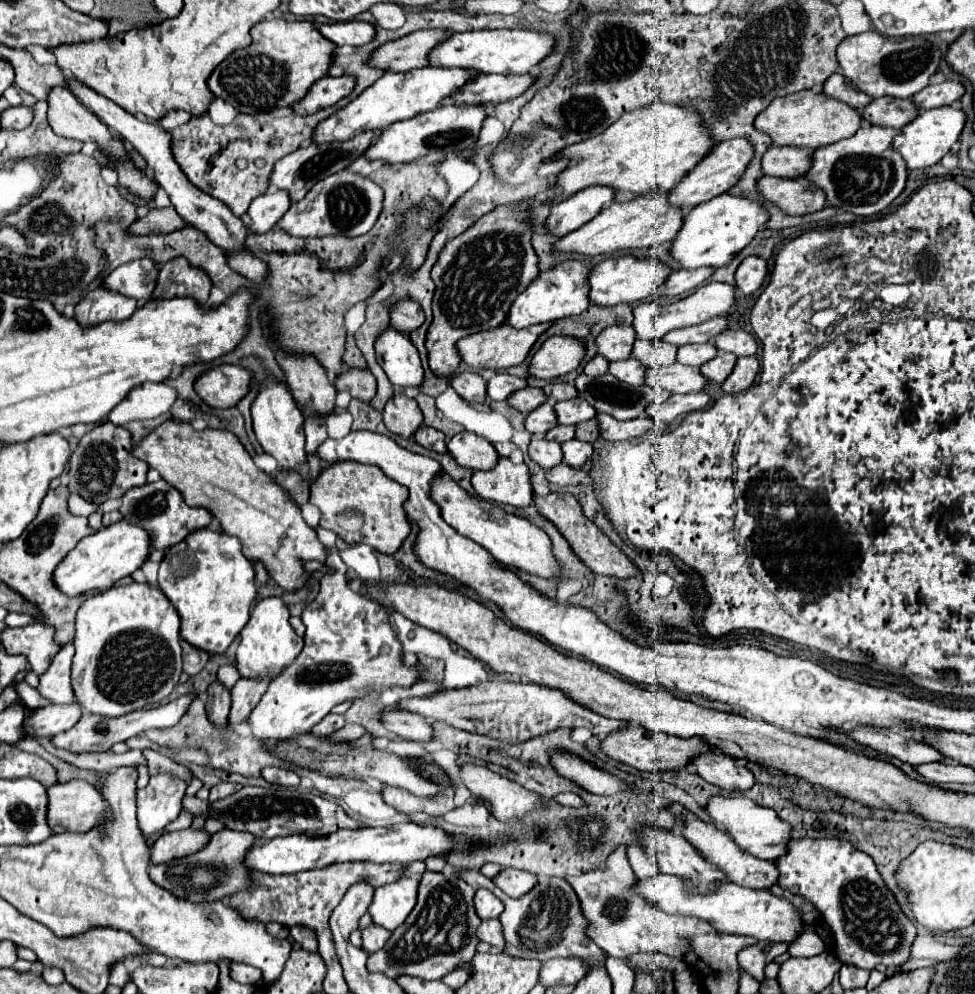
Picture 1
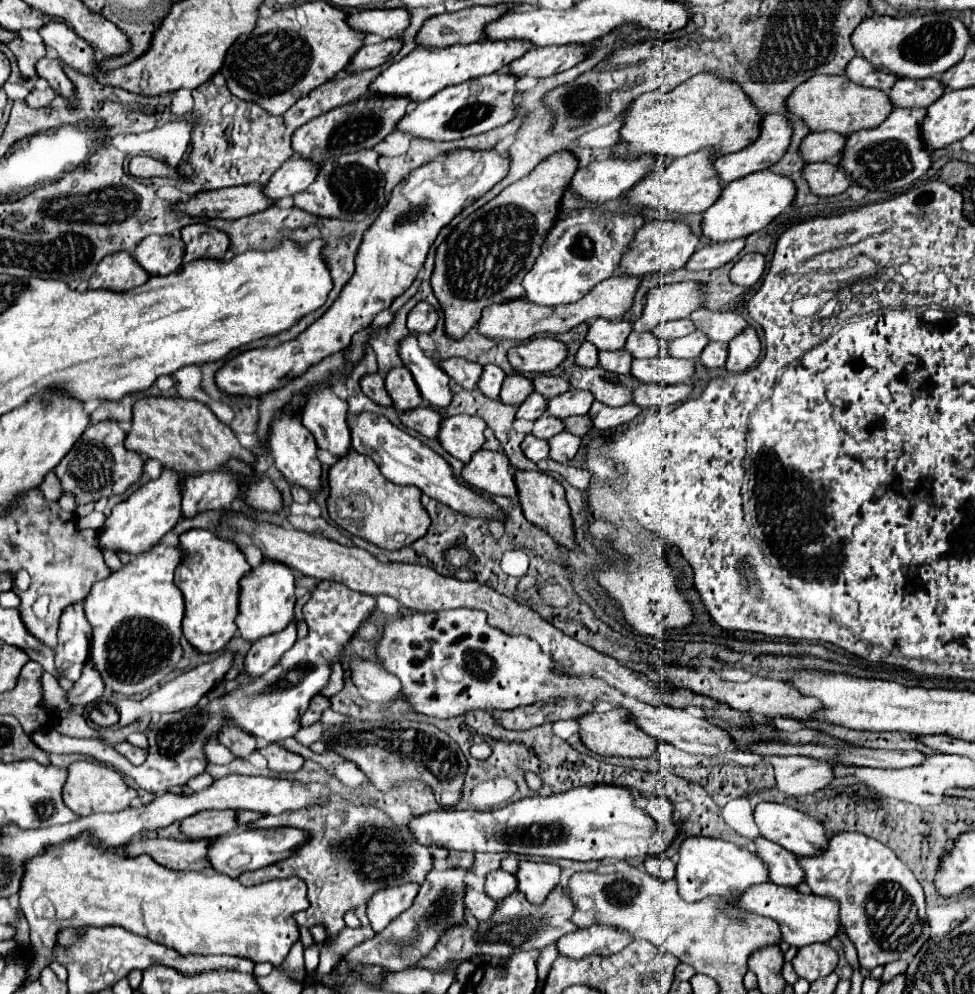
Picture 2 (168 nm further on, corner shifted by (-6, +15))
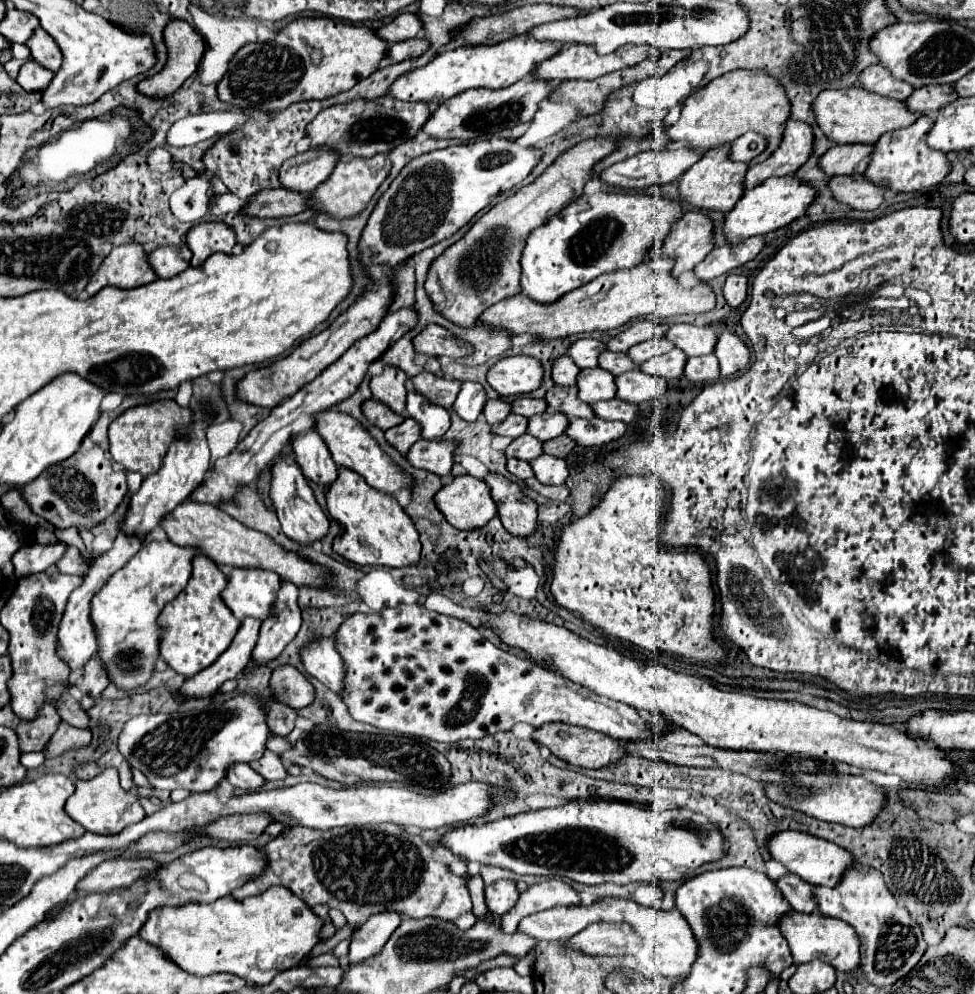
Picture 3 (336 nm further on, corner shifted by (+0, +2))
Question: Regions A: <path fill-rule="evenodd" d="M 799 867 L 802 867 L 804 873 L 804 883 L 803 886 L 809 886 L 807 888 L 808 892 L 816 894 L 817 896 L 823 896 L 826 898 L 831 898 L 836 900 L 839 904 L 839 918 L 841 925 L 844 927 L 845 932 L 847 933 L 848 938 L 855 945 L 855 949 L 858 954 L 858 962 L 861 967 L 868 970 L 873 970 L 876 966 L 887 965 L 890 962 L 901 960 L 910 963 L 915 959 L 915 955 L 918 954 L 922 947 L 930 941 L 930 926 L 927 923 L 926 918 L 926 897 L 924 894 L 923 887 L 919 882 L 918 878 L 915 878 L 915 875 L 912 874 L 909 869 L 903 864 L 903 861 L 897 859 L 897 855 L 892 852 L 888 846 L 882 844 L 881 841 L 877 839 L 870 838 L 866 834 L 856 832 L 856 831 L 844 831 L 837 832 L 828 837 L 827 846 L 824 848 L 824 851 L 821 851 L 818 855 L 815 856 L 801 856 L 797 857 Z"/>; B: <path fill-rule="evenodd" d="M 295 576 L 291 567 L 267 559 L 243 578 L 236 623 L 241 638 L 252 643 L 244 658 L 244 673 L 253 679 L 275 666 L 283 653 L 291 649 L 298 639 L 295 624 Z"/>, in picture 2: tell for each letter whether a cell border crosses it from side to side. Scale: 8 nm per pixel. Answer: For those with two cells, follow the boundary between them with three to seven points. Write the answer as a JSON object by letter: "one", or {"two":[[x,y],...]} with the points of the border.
{"A":"one","B":{"two":[[294,621],[280,631],[264,635],[252,643]]}}

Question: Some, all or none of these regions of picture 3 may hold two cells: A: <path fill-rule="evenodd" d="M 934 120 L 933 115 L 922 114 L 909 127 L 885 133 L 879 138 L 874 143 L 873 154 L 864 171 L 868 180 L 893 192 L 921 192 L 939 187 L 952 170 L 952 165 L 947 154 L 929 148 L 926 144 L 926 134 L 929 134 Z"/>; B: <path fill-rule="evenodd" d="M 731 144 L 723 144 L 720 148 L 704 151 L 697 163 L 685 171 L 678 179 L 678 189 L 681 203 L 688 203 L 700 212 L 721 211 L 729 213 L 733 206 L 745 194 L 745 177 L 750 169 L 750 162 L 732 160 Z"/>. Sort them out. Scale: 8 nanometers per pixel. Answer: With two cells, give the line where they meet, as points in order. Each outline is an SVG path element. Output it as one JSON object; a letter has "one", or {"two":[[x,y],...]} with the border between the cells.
{"A":"one","B":"one"}

